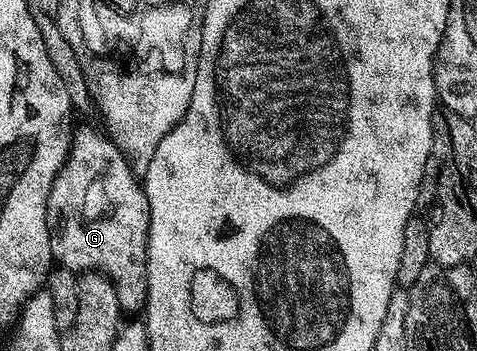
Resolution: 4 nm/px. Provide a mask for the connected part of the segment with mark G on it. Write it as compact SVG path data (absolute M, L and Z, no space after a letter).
M91 127L74 132L67 164L59 171L47 202L47 228L51 238L51 257L58 266L76 273L101 271L117 289L117 301L124 312L144 310L147 302L147 238L149 201L140 176L119 152L114 140Z

